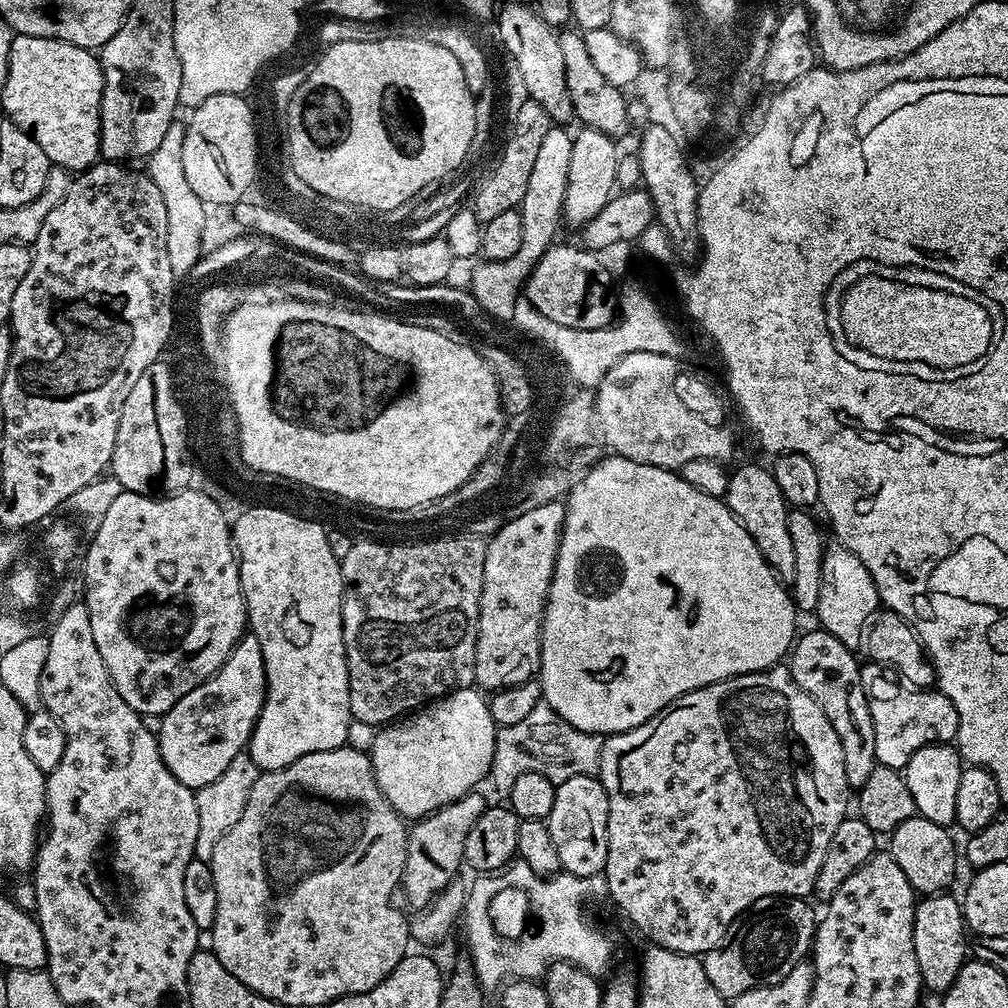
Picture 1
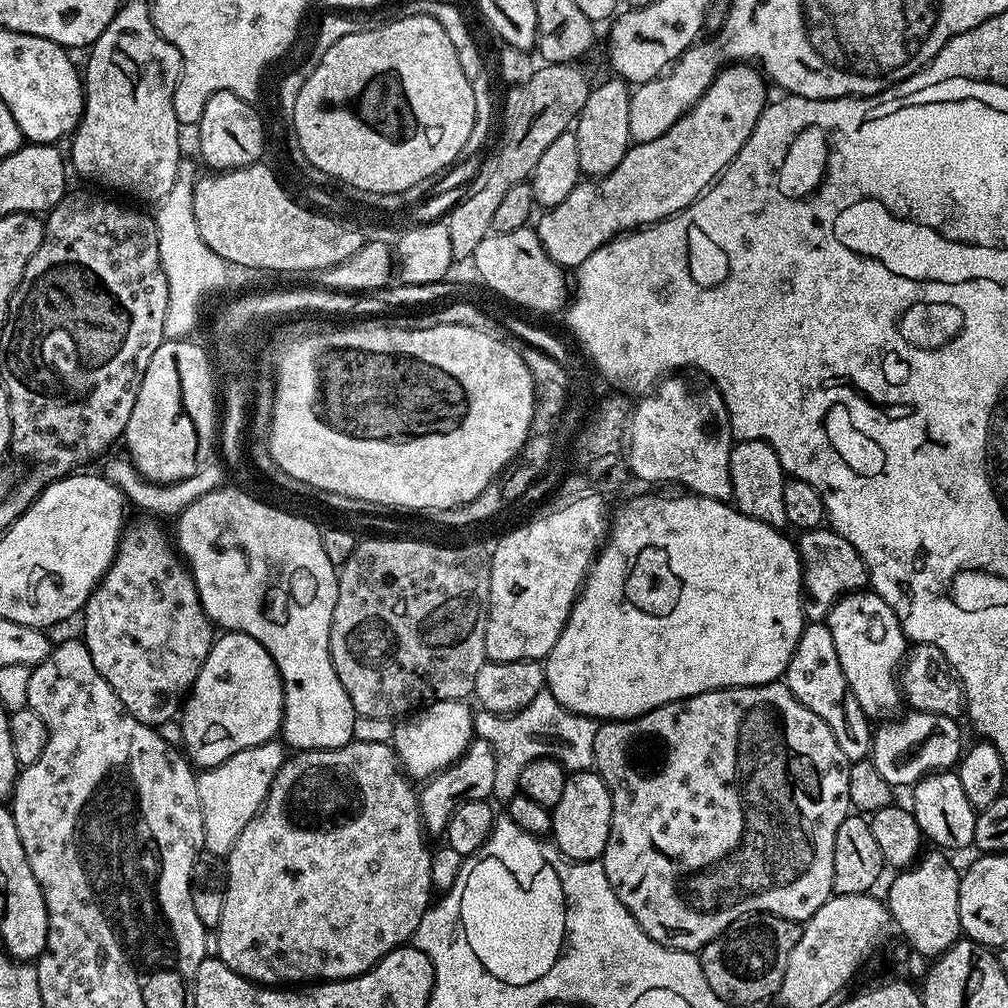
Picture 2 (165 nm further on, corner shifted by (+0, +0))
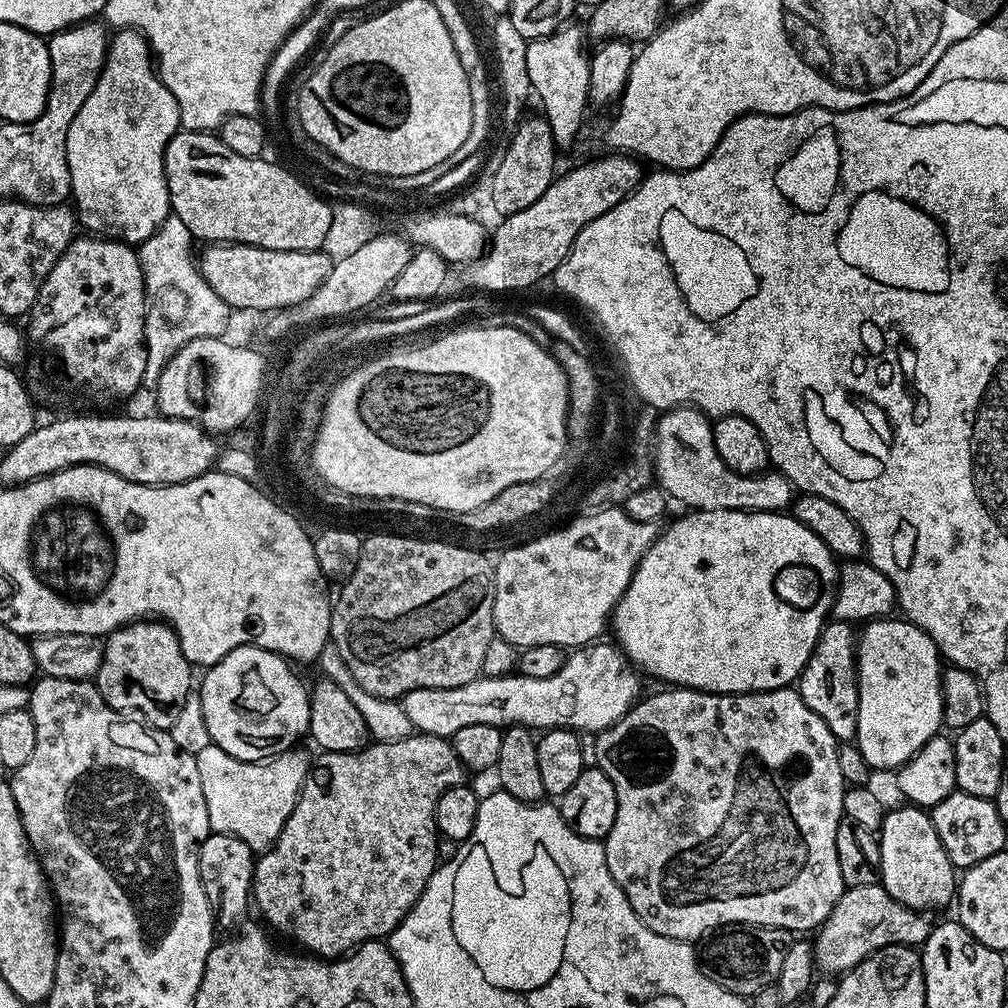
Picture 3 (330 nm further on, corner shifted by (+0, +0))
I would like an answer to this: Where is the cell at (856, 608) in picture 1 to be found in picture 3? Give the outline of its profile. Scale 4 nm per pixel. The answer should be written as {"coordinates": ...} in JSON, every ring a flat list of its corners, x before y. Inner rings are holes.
{"coordinates":[[907,618,869,620,859,629,856,642,856,679,860,686,858,702,858,730,854,741,869,769,892,768,899,770,906,761,932,736,941,731,944,722,942,698,942,657,930,634]]}

